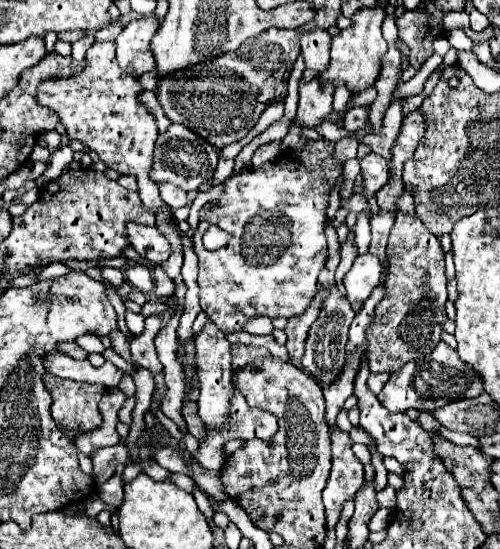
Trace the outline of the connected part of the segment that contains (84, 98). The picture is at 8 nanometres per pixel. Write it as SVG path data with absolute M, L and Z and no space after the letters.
M113 42L93 44L87 50L85 60L87 66L77 76L67 80L45 80L37 90L37 100L43 106L51 106L59 114L71 140L81 140L87 148L95 150L109 168L127 176L135 176L143 208L151 214L157 214L157 208L167 208L159 196L159 186L149 178L159 132L153 114L137 102L137 94L141 92L137 76L119 68Z

